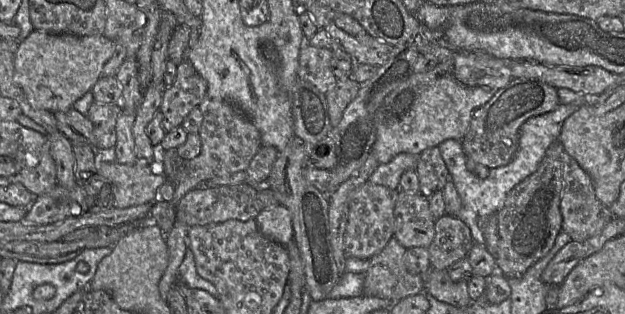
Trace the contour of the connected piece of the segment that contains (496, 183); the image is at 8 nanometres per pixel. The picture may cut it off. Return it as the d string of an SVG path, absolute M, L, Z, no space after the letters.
M571 90L564 104L559 104L549 113L528 119L520 128L519 146L514 158L505 166L490 169L490 173L485 179L480 179L473 172L467 170L467 157L460 141L447 139L438 146L448 169L449 179L453 181L461 199L462 206L456 217L467 224L474 243L485 245L484 220L490 215L497 214L504 206L507 194L537 170L548 147L559 140L566 119L585 103L584 95Z

